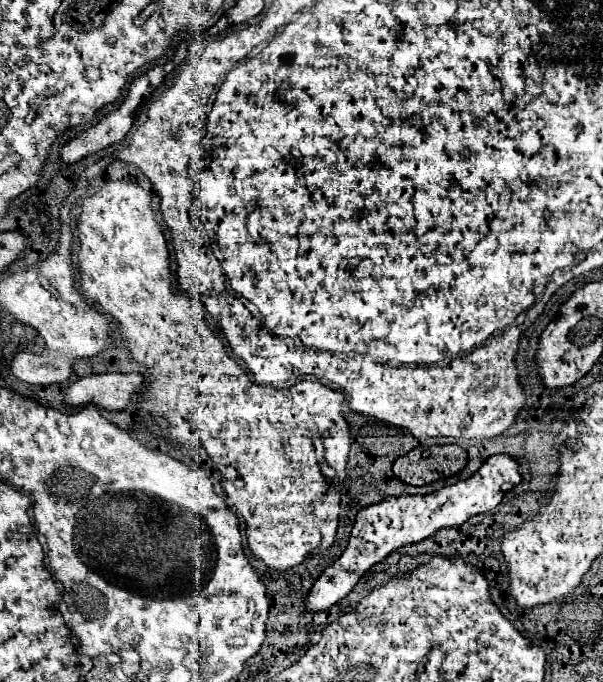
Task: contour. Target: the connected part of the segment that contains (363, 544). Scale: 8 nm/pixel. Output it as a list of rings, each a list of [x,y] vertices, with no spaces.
[[[497,454],[497,456],[491,456],[471,478],[461,480],[451,486],[445,486],[439,492],[433,492],[427,496],[385,498],[383,502],[361,508],[357,512],[357,520],[353,524],[353,532],[351,532],[347,550],[313,584],[313,588],[305,600],[307,608],[313,612],[331,608],[335,602],[339,602],[353,590],[353,586],[361,580],[361,576],[373,564],[381,562],[393,550],[397,550],[405,544],[421,542],[429,536],[433,536],[441,528],[451,528],[451,526],[457,528],[463,522],[467,522],[471,516],[493,510],[501,502],[501,498],[517,484],[521,484],[519,462],[509,454]]]

